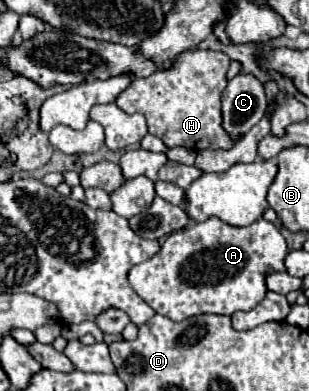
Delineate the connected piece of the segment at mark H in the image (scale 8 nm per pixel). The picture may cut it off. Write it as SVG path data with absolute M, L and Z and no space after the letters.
M187 50L177 56L175 64L167 70L155 72L147 78L133 78L131 84L117 96L115 104L127 114L139 112L147 118L149 132L159 136L169 148L183 146L189 150L205 150L205 148L231 148L233 140L229 140L227 132L221 128L221 92L227 86L227 68L231 60L223 52L211 50Z

